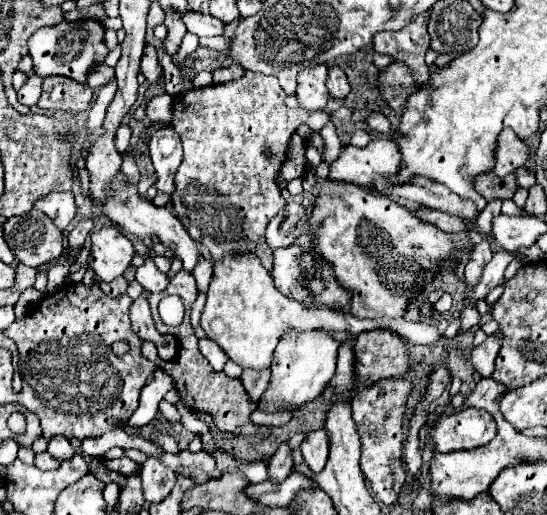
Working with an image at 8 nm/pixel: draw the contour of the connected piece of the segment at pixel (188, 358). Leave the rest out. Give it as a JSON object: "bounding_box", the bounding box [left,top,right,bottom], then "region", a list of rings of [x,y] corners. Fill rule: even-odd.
{"bounding_box":[143,270,259,436],"region":[[[185,270],[177,272],[177,274],[171,278],[171,282],[169,282],[169,286],[167,286],[165,292],[151,294],[151,296],[149,296],[149,304],[151,304],[151,312],[153,312],[153,320],[155,320],[157,330],[159,330],[161,334],[173,334],[173,336],[177,336],[177,340],[179,340],[179,358],[173,360],[173,362],[165,362],[165,360],[159,360],[155,352],[143,352],[143,356],[149,358],[151,362],[155,362],[157,368],[161,368],[163,372],[167,372],[167,374],[173,378],[175,390],[179,392],[179,396],[181,396],[181,400],[187,404],[187,408],[191,408],[191,410],[195,410],[195,412],[205,412],[205,414],[209,414],[213,426],[219,428],[221,432],[229,432],[229,434],[249,434],[249,436],[251,436],[251,434],[255,434],[257,428],[259,428],[257,424],[253,424],[253,422],[249,420],[251,412],[257,410],[257,402],[253,402],[253,400],[247,396],[247,392],[245,392],[245,388],[243,388],[243,384],[241,384],[239,378],[229,378],[229,376],[225,376],[223,372],[213,370],[213,368],[209,366],[209,362],[201,356],[199,346],[197,346],[197,336],[193,334],[191,320],[189,320],[189,312],[191,312],[189,308],[191,308],[191,304],[195,302],[195,298],[197,298],[195,278],[193,278],[189,272],[185,272]],[[169,294],[181,296],[183,302],[185,302],[185,320],[183,320],[183,324],[177,326],[177,328],[171,328],[171,326],[163,324],[161,318],[159,318],[159,312],[157,312],[159,300],[161,300],[163,296],[169,296]]]}

